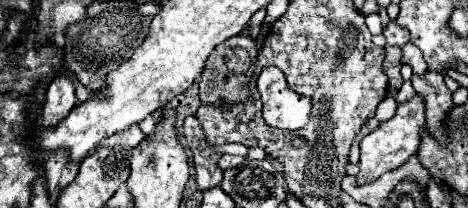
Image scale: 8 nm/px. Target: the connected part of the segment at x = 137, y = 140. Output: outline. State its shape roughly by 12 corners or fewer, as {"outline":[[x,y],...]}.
{"outline":[[139,124],[117,132],[101,146],[135,148],[147,136]]}

